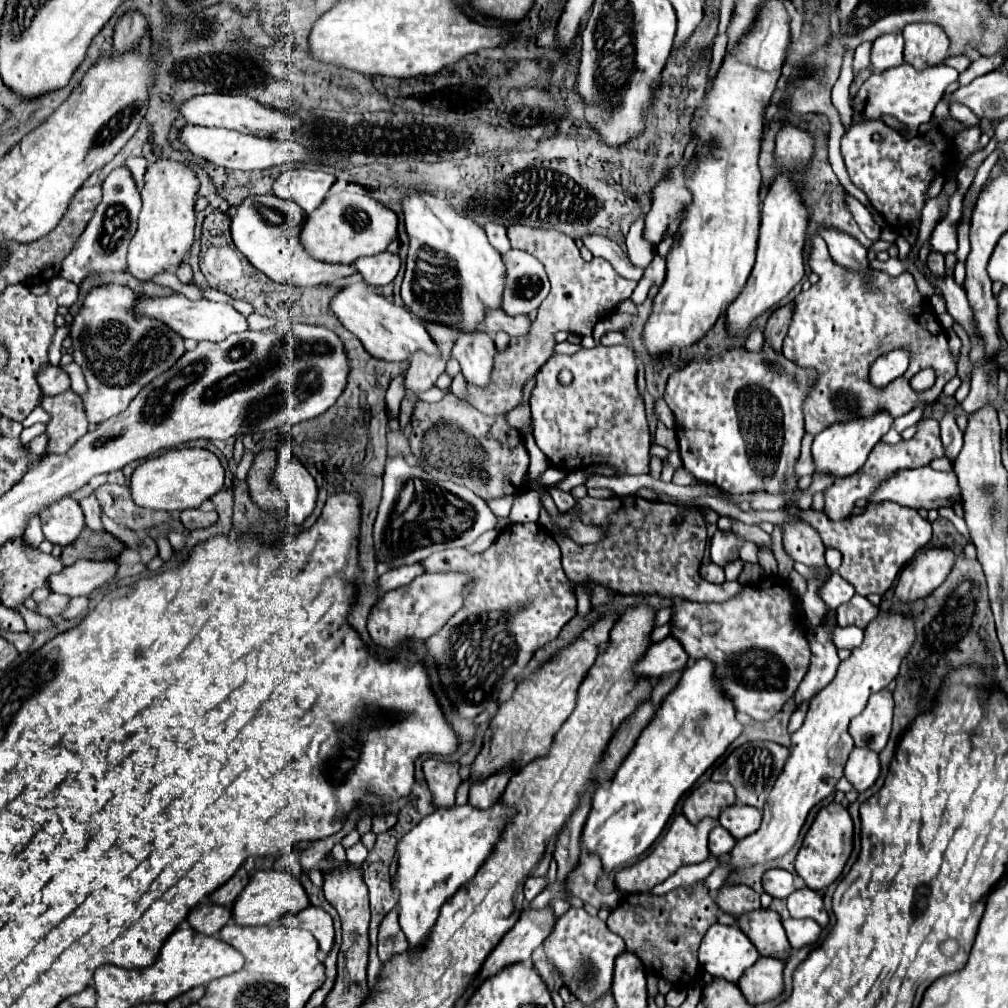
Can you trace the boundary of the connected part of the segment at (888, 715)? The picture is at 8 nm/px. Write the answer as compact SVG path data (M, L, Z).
M880 690L870 696L866 708L850 722L850 736L856 746L870 748L874 752L884 750L892 728L892 708L894 702L888 690Z

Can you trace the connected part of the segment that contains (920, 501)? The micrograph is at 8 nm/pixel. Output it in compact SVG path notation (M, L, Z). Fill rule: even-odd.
M924 466L924 468L916 468L916 470L898 470L894 476L890 476L888 480L884 480L870 496L868 496L868 502L872 504L882 504L882 502L896 502L900 506L906 506L906 508L926 508L926 510L932 510L932 508L942 508L942 506L952 506L956 496L960 494L960 488L958 488L958 480L956 480L956 474L954 472L938 472L938 470L932 470L930 466Z

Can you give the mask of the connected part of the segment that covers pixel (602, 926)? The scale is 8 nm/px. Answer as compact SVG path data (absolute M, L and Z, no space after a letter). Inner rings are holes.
M570 908L556 920L552 934L544 940L544 950L554 968L564 976L564 984L568 986L568 990L582 1002L590 1004L608 992L614 960L622 952L626 952L626 946L618 934L608 930L604 920L600 920L598 916L590 916L584 908Z

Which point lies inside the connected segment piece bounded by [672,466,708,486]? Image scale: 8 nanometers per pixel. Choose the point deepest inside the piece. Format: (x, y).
(681, 477)

